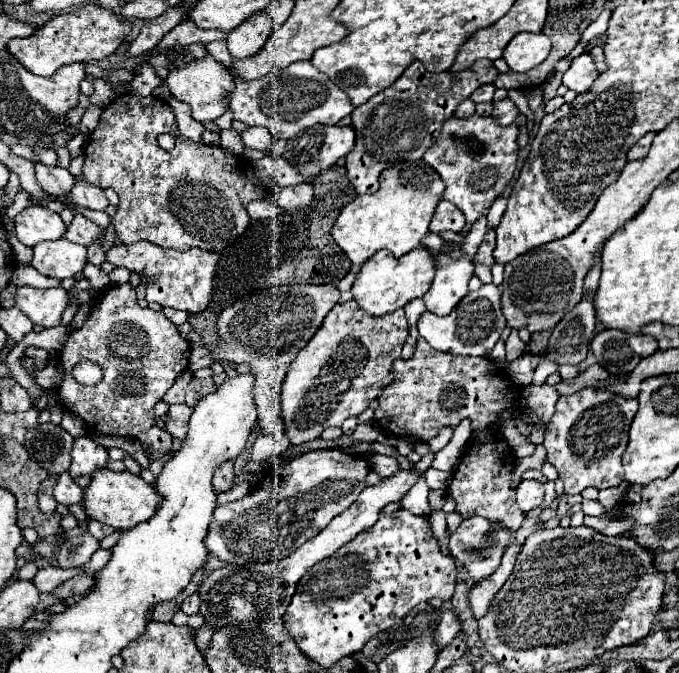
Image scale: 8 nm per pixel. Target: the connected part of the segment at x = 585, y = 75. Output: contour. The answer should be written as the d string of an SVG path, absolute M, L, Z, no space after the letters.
M582 52L572 60L570 70L564 74L564 86L574 92L588 92L600 72L594 66L594 60L588 52Z

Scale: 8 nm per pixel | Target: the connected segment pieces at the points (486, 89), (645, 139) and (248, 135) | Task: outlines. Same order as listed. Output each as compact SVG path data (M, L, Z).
M488 84L488 86L482 86L482 88L478 88L470 98L476 102L476 104L480 104L480 102L492 102L492 96L494 96L494 84Z
M652 132L646 134L646 136L642 136L642 140L638 140L638 142L630 148L630 152L628 152L628 160L642 160L642 158L646 158L648 148L650 148L650 144L652 144L652 138L654 138Z
M246 128L244 132L240 132L240 138L244 142L244 146L248 148L256 148L264 154L272 154L272 134L266 128Z

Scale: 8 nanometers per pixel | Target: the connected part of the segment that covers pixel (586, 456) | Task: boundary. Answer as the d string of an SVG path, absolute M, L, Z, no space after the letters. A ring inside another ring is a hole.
M584 388L582 392L576 392L572 396L560 396L556 402L556 414L552 416L548 428L546 428L546 440L544 446L548 450L546 462L552 464L560 480L564 482L564 492L566 494L580 494L584 488L594 486L594 488L612 488L618 486L624 480L622 472L622 454L628 444L628 430L638 412L638 400L636 398L624 398L620 394L614 394L610 390L602 388Z

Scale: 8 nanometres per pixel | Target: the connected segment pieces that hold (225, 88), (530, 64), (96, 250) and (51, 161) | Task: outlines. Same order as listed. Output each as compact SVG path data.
M210 54L202 60L192 60L190 64L170 72L170 76L166 78L166 84L172 92L172 96L176 96L178 100L184 100L190 104L192 108L192 116L198 122L206 122L206 120L216 120L218 116L222 116L228 108L228 94L230 88L234 88L234 78L232 74L224 68L224 64L216 62Z
M522 32L510 40L502 58L514 72L528 72L546 60L550 48L552 48L550 38L544 32L542 34Z
M102 240L100 242L94 242L94 244L90 244L88 246L88 262L90 264L94 264L94 266L100 266L104 260L106 260L106 256L104 256L104 252L102 252Z
M33 149L33 151L38 157L39 162L43 163L46 166L56 166L58 156L53 149Z

